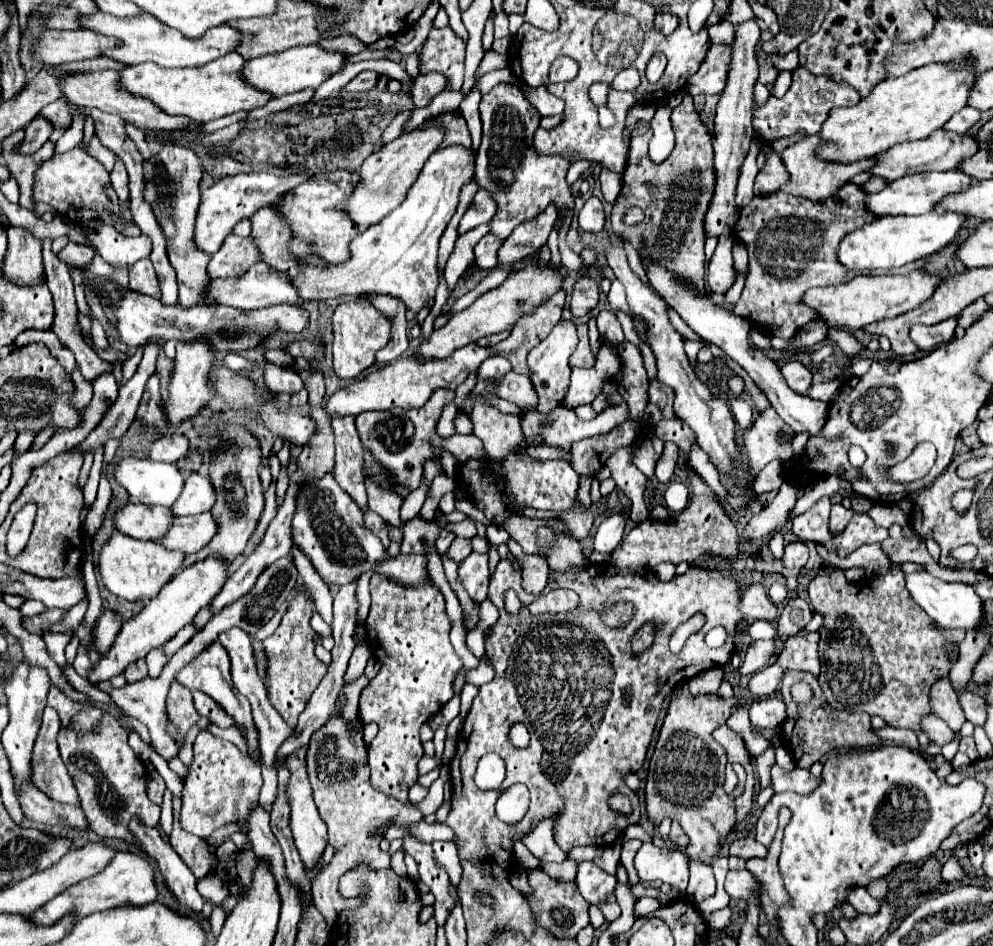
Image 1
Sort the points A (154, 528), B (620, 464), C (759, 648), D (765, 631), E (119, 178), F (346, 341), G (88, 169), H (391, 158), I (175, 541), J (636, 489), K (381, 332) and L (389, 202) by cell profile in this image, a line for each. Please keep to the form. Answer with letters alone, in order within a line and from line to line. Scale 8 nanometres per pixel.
A
B J
C
D
E
F K
G
H L
I

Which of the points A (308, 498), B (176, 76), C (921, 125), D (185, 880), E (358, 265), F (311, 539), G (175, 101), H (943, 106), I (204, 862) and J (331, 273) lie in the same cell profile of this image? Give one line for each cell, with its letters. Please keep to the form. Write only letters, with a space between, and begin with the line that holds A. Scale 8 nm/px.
A F
B G
C H
D
E J
I

